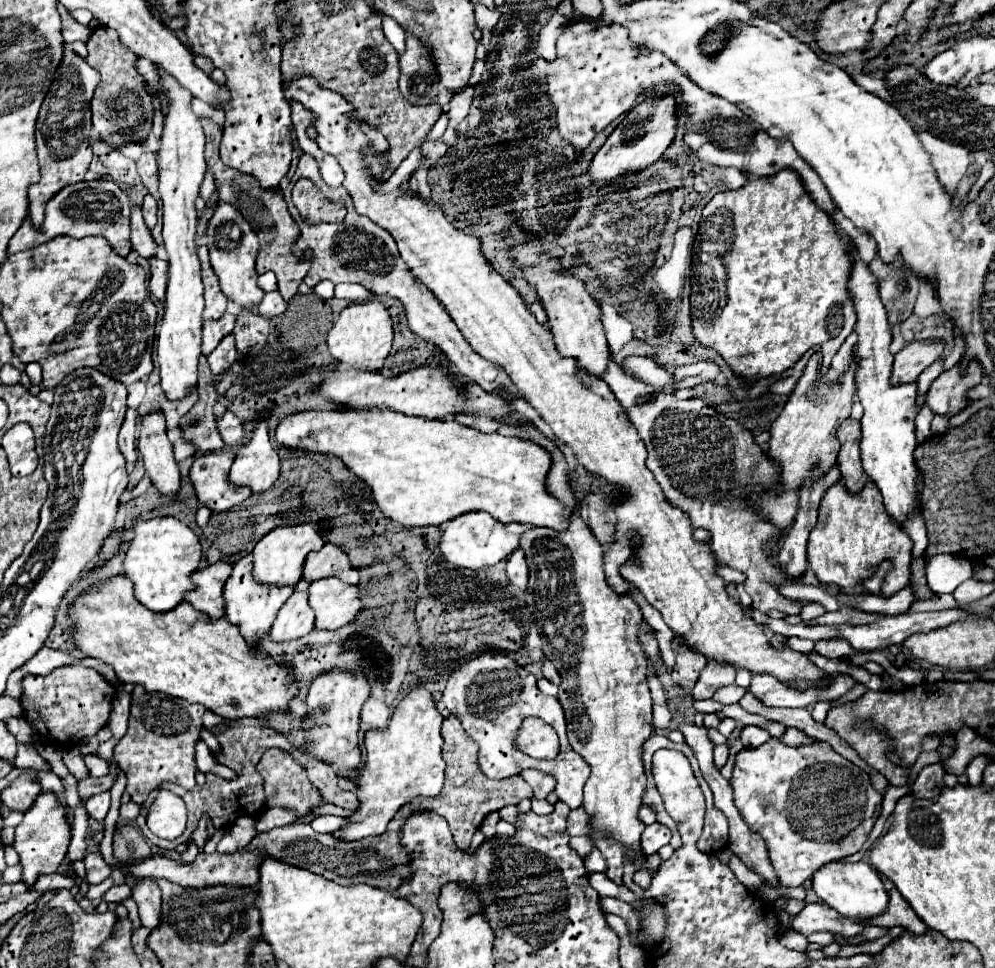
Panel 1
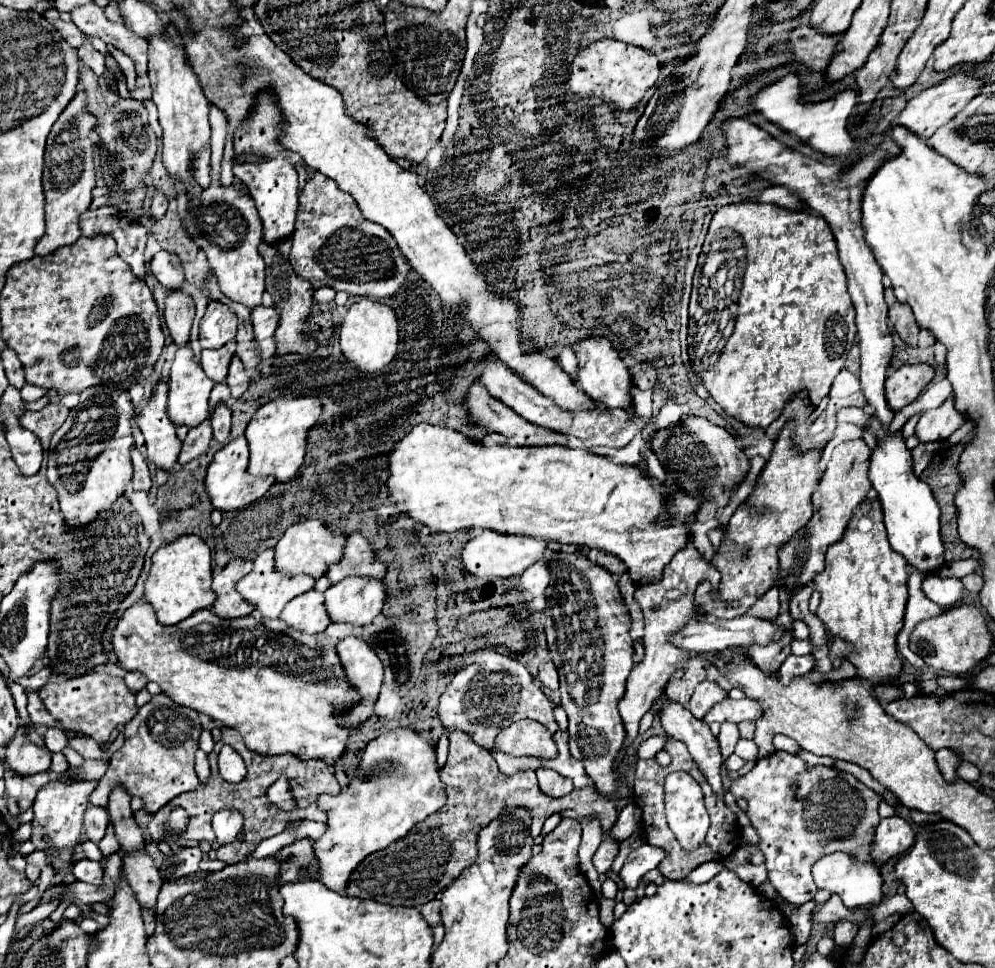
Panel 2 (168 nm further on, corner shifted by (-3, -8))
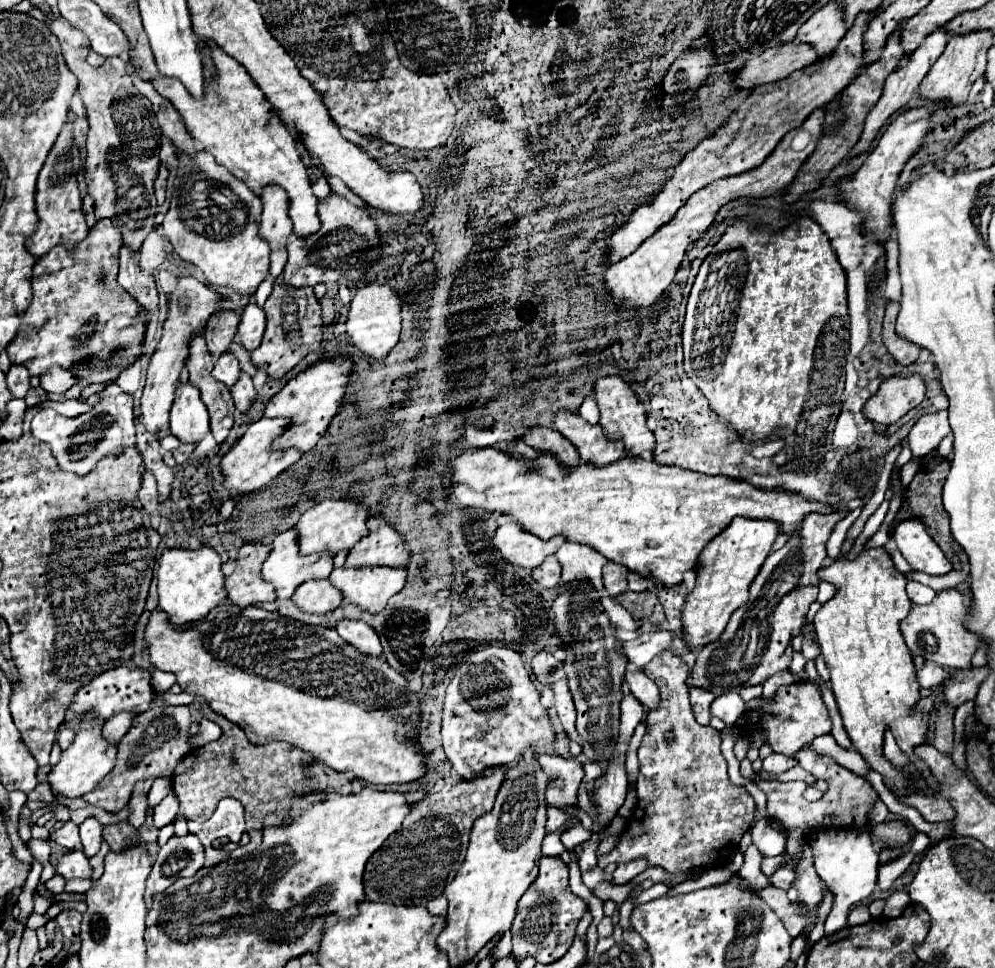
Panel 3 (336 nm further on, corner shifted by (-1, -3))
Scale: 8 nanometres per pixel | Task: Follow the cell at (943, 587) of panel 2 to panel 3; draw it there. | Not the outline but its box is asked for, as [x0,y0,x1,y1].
[906,581,936,605]

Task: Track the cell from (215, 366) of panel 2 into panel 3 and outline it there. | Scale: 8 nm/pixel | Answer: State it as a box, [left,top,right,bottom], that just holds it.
[212,351,240,387]

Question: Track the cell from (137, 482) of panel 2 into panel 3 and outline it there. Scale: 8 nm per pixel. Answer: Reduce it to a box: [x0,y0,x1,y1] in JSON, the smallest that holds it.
[140,473,158,515]

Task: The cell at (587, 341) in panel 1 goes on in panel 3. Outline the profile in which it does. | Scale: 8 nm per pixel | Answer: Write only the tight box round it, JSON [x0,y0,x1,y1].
[594,377,656,457]

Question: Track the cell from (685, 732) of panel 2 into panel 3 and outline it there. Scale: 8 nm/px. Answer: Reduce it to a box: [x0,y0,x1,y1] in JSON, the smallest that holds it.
[624,671,660,709]

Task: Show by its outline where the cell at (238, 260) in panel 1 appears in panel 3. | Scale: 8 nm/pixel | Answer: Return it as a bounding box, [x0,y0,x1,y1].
[162,151,270,295]

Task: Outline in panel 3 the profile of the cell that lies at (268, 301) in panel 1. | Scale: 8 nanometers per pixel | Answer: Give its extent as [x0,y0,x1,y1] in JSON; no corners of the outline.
[238,305,266,351]

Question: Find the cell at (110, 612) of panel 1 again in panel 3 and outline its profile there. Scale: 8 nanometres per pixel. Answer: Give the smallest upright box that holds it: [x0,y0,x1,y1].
[146,603,426,785]

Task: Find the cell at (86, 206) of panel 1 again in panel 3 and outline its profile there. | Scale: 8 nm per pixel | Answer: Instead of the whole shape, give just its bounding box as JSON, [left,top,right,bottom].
[118,247,158,321]

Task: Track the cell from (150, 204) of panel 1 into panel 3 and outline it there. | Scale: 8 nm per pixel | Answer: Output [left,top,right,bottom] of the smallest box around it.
[154,167,168,205]

